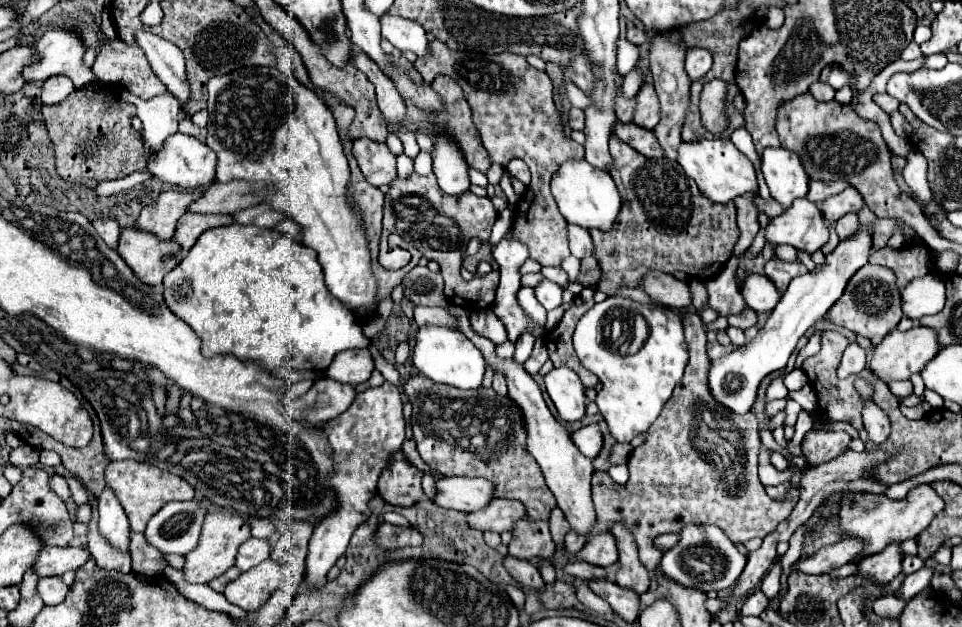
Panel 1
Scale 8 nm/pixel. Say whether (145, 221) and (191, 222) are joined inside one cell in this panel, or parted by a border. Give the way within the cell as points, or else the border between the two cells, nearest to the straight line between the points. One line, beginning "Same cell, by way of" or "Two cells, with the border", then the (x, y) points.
Two cells, with the border (173, 239), (179, 219), (184, 214), (186, 214), (187, 211), (189, 211)

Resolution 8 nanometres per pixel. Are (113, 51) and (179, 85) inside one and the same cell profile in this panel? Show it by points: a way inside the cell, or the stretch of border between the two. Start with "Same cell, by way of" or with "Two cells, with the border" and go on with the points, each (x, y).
Two cells, with the border (135, 41), (144, 50), (154, 74), (157, 74), (158, 78), (166, 85), (167, 91)

